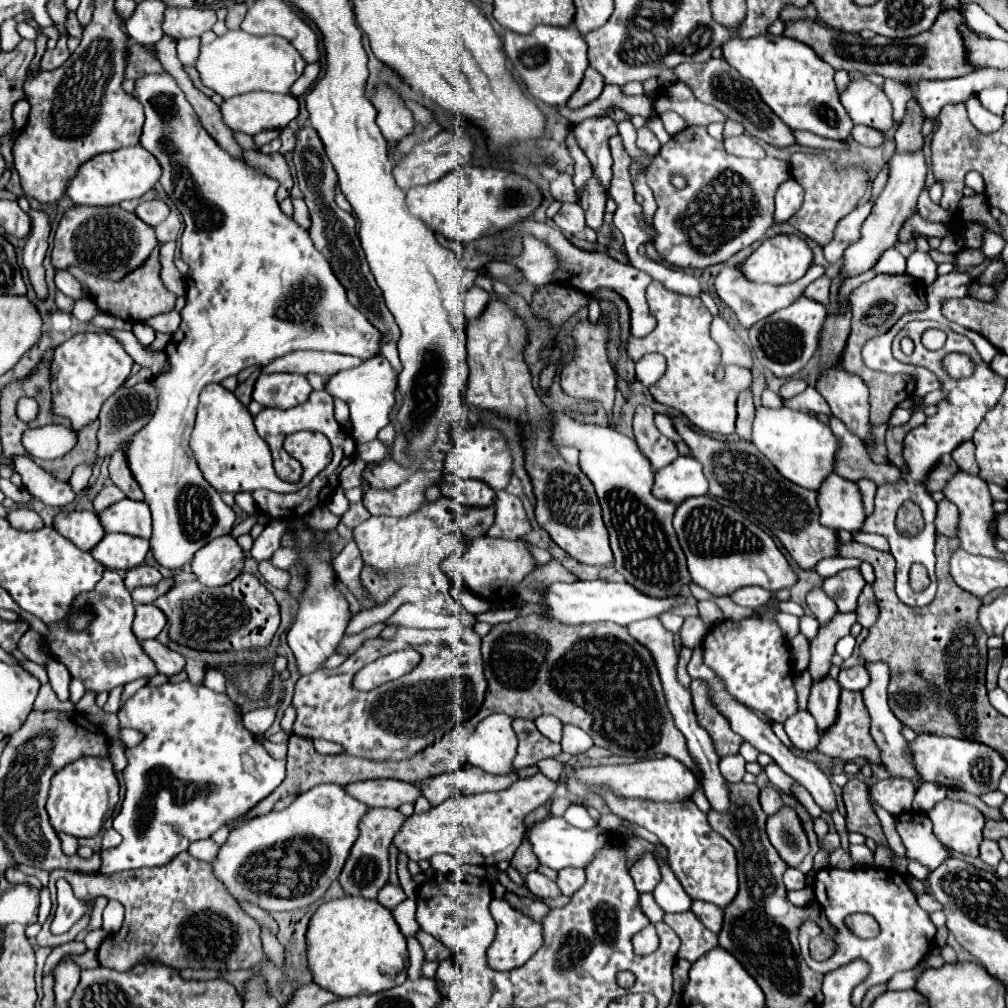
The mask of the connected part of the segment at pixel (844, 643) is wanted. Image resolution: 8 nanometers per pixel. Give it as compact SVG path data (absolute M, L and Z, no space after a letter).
M848 635L848 637L844 637L844 639L840 639L840 641L836 643L835 652L843 660L846 660L852 655L855 645L856 639Z

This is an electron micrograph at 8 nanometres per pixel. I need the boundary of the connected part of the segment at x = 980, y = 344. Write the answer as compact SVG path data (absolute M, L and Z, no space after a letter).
M966 329L966 333L962 333L962 335L966 335L974 345L976 345L976 349L978 349L978 353L982 355L982 359L984 361L992 361L992 357L998 353L998 349L986 339L986 337L982 337L980 333L974 333L974 331L970 331L970 329Z

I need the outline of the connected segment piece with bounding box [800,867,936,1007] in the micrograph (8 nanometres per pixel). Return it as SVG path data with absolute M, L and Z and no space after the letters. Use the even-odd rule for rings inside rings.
M820 869L816 873L814 879L814 895L816 901L822 905L826 917L830 919L830 923L836 927L836 935L834 935L834 943L836 943L836 951L832 957L828 957L826 961L814 961L810 957L808 945L810 939L814 939L816 935L820 935L820 927L816 923L806 921L800 929L806 929L806 963L812 971L818 973L826 973L832 969L838 969L840 965L862 957L870 963L872 973L868 975L868 979L864 983L860 983L854 991L852 991L852 1005L860 1007L866 991L872 985L884 983L888 981L894 973L898 971L906 971L906 969L914 969L918 965L918 961L926 955L926 951L932 945L936 927L930 921L928 913L924 909L920 909L920 905L916 903L916 895L910 891L910 887L906 885L904 877L898 875L896 871L886 871L886 869L850 869L850 871L842 871L842 869ZM850 913L870 913L880 925L882 925L882 935L878 939L854 939L854 935L844 927L844 917Z

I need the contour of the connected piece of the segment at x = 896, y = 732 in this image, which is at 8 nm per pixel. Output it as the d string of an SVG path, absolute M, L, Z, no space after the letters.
M866 663L868 671L870 671L870 677L872 677L872 683L862 691L864 695L864 703L868 707L868 713L872 717L872 737L880 749L880 759L882 759L882 765L886 767L886 771L890 773L890 777L898 777L898 779L908 779L916 789L926 783L924 779L920 779L920 775L916 773L916 769L912 767L912 753L910 753L910 745L908 741L904 739L902 735L902 729L904 725L896 719L896 715L890 711L888 707L888 701L886 701L886 687L888 687L888 665L886 663Z

